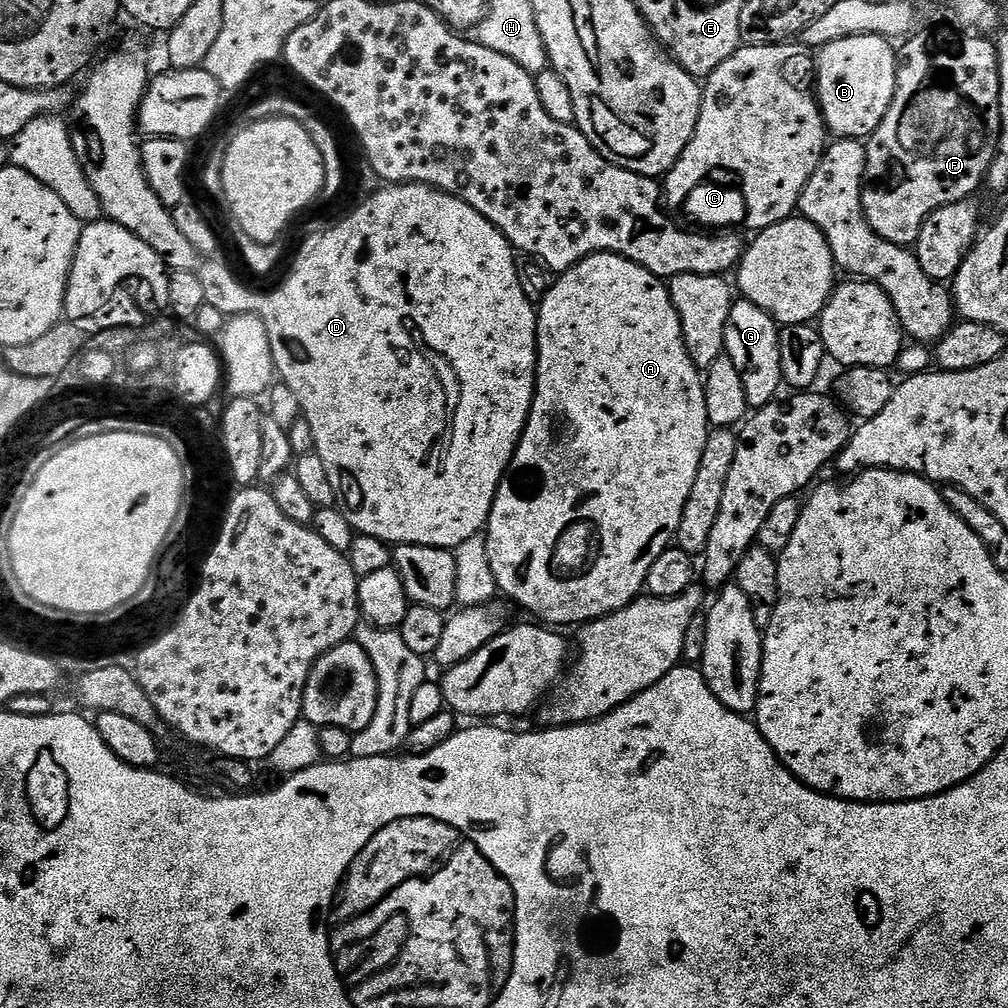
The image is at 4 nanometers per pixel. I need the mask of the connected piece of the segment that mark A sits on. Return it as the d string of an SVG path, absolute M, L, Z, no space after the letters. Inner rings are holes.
M596 252L586 259L580 260L566 271L559 273L555 277L554 283L545 291L544 299L539 301L538 311L536 313L536 393L532 399L532 409L528 415L528 421L524 427L524 432L520 436L520 441L516 447L516 452L512 456L510 466L498 486L498 494L494 498L494 506L488 515L486 525L486 539L488 542L488 553L490 554L490 570L494 570L496 587L501 593L504 592L513 605L521 604L528 612L533 612L537 621L543 622L548 626L560 626L556 624L576 624L583 626L589 624L592 620L597 620L603 616L608 616L611 612L617 612L635 600L637 596L645 591L650 574L650 566L675 541L678 522L682 522L682 510L686 506L686 498L690 498L690 489L694 486L694 478L698 478L698 462L702 462L702 450L706 446L706 438L710 431L708 415L706 414L706 394L704 393L704 381L702 379L701 369L697 368L696 363L690 358L686 350L686 342L682 334L680 325L680 315L678 310L674 310L672 295L668 293L667 283L661 277L650 274L642 266L630 262L625 256L620 256L616 252Z

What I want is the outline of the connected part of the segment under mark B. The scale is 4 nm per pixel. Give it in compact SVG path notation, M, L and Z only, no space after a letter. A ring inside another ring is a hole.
M847 36L819 49L815 91L820 113L833 137L867 138L886 118L896 93L898 63L897 49L888 44L883 36Z

